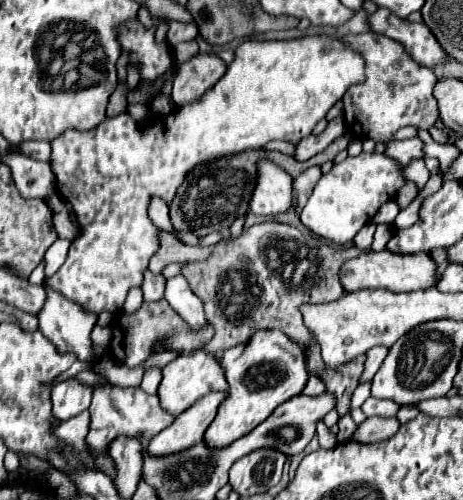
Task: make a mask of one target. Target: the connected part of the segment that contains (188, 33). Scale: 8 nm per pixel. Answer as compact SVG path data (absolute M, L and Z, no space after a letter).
M169 22L169 32L167 32L167 40L171 46L179 44L179 42L185 42L185 40L191 40L195 38L199 32L197 32L197 26L193 22L189 24L181 24L181 22Z

